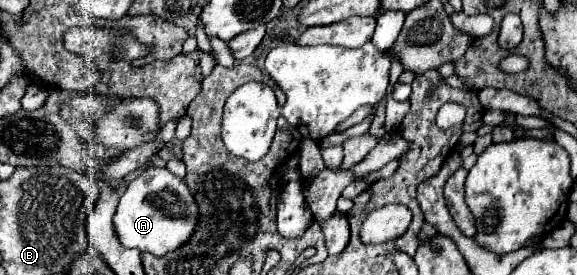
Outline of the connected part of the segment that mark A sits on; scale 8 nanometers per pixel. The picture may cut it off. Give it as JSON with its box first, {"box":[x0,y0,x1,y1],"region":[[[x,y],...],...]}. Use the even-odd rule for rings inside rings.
{"box":[114,167,196,257],"region":[[[166,167],[144,169],[124,189],[114,215],[114,229],[124,247],[132,247],[142,253],[162,257],[164,253],[178,249],[188,241],[192,229],[196,229],[196,203],[192,201],[186,181],[172,175]]]}

